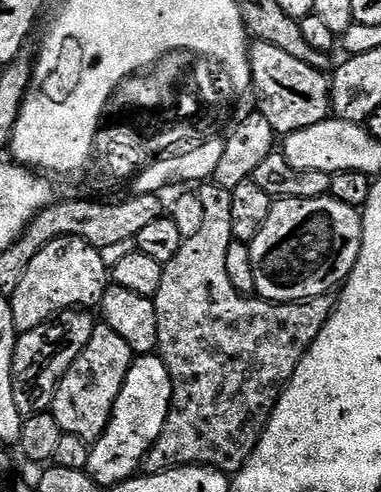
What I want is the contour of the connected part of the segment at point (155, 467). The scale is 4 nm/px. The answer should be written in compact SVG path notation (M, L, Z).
M202 184L197 187L196 193L204 208L204 224L200 224L200 229L196 231L194 236L183 241L180 252L176 252L176 256L172 256L172 260L164 263L160 276L160 288L153 297L156 308L156 324L158 325L157 353L170 373L172 400L170 401L168 420L164 420L164 432L160 432L156 444L146 454L144 463L146 474L162 474L165 470L174 470L177 466L215 466L227 476L237 474L242 469L242 465L252 456L256 444L261 440L263 432L266 431L266 425L280 400L282 389L290 383L290 378L296 372L300 360L306 355L308 348L316 340L316 336L320 336L324 324L328 324L336 301L333 293L324 296L312 296L304 299L303 302L267 302L261 296L247 296L236 292L236 288L232 288L232 280L228 280L228 268L224 265L228 244L234 241L230 191L213 184Z

